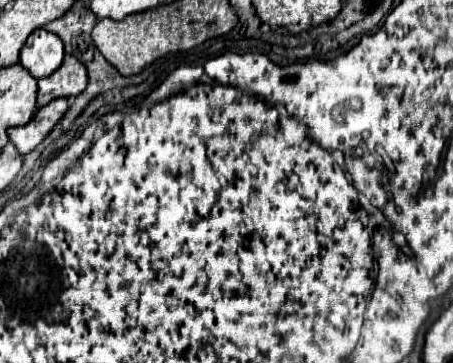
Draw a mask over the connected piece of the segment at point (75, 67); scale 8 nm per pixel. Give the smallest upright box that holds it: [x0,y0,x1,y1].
[38,56,86,108]

